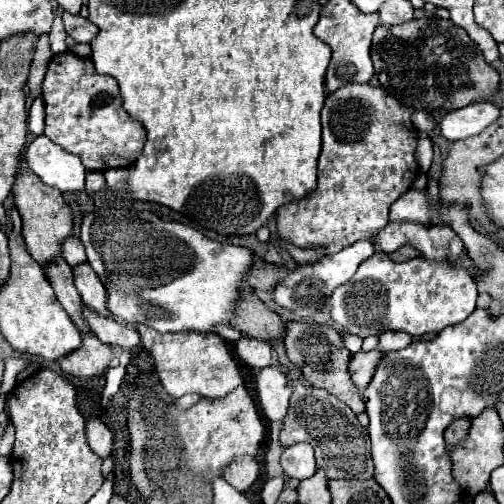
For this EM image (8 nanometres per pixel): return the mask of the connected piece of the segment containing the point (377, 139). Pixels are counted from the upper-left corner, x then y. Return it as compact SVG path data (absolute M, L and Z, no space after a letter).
M347 84L329 94L321 110L323 124L323 150L319 156L319 184L313 194L303 200L285 204L277 210L279 236L293 246L309 248L323 246L327 254L335 254L355 240L371 238L379 228L389 222L389 206L411 188L411 182L419 176L415 160L415 126L411 122L409 108L401 106L383 88L371 84Z

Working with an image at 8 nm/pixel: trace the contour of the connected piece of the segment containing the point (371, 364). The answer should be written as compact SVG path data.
M381 350L353 354L353 358L351 358L351 378L355 380L355 384L361 392L369 386L369 382L371 382L371 378L373 378L383 356L385 354Z

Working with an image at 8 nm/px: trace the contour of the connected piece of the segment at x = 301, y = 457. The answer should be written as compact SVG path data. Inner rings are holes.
M311 444L287 446L281 454L281 466L287 478L297 478L297 480L311 478L317 470Z

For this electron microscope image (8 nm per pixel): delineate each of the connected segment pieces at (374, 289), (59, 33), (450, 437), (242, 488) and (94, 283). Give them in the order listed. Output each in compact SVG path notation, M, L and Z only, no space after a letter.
M379 252L365 260L349 282L335 288L331 296L331 320L339 332L359 338L381 336L385 330L401 330L411 336L441 332L465 320L477 302L477 284L459 268L459 264L431 264L413 258L395 264L387 254Z
M57 8L57 12L55 12L55 20L53 20L53 28L51 28L51 32L49 32L49 38L51 38L51 50L53 50L55 54L67 50L67 46L65 46L65 38L67 38L67 34L65 34L65 28L63 28L61 14L63 14L63 10Z
M467 418L455 420L455 422L447 428L447 432L445 432L445 442L447 442L447 446L459 446L459 444L465 440L469 428L471 428L471 420L467 420Z
M237 460L235 464L231 464L231 468L227 468L223 478L239 492L247 492L247 488L257 480L257 476L259 476L257 460Z
M79 264L79 268L73 268L73 274L75 274L75 286L79 288L79 294L83 296L83 302L87 304L87 308L91 308L101 316L113 318L113 314L105 304L107 290L99 280L99 276L93 272L93 268L89 264Z

